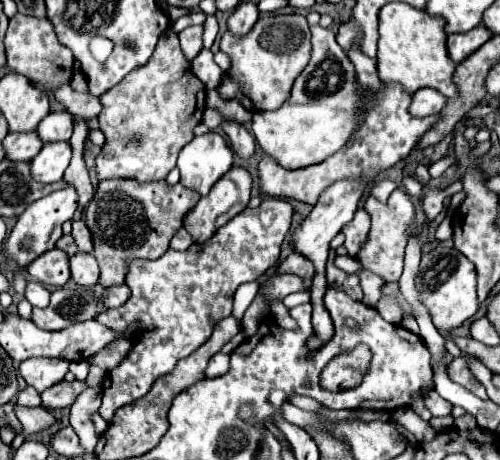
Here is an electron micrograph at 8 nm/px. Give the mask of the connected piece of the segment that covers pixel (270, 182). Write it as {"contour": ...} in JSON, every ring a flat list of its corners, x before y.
{"contour":[[350,50,348,56,350,56,350,60,356,66,358,82,362,82,364,86,368,86,368,88,378,92,378,96,380,96,378,104,380,106,374,106,374,110,370,110,370,114,366,114,366,122,364,122,362,130,358,130,358,134,354,134,354,138,338,154,334,154,334,158,326,158,326,162,314,164,314,166,306,166,306,168,298,168,298,170,286,170,272,156,262,154,262,158,258,162,258,178,260,178,260,192,264,196,290,198,290,200,298,200,298,202,306,202,306,204,314,206,318,196,320,196,320,192,326,186,330,186,332,182,348,178,348,176,352,176,352,178,356,178,356,176,372,178,374,174,394,166,400,160,404,160,412,152,412,148,418,144,418,140,438,120,442,120,442,114,426,116,426,118,412,116,408,112,408,108,412,104,412,94,408,94,402,88,402,84,398,84,398,82,382,82,378,78,376,60,368,58,360,50]]}

